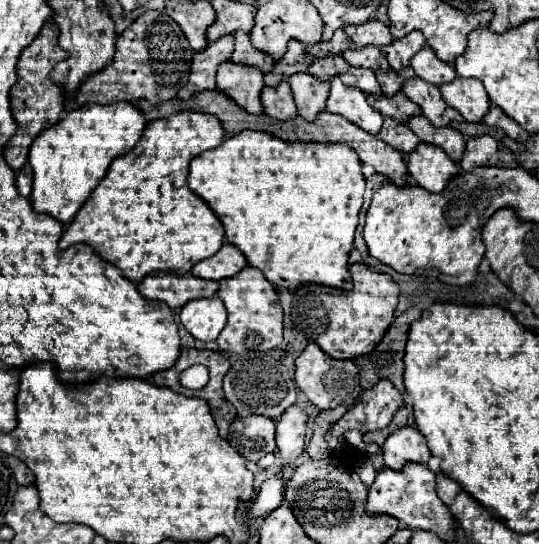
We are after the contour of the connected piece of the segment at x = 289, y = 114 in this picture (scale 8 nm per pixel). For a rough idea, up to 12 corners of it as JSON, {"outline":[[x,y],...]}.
{"outline":[[288,82],[264,88],[260,100],[268,116],[296,118]]}

